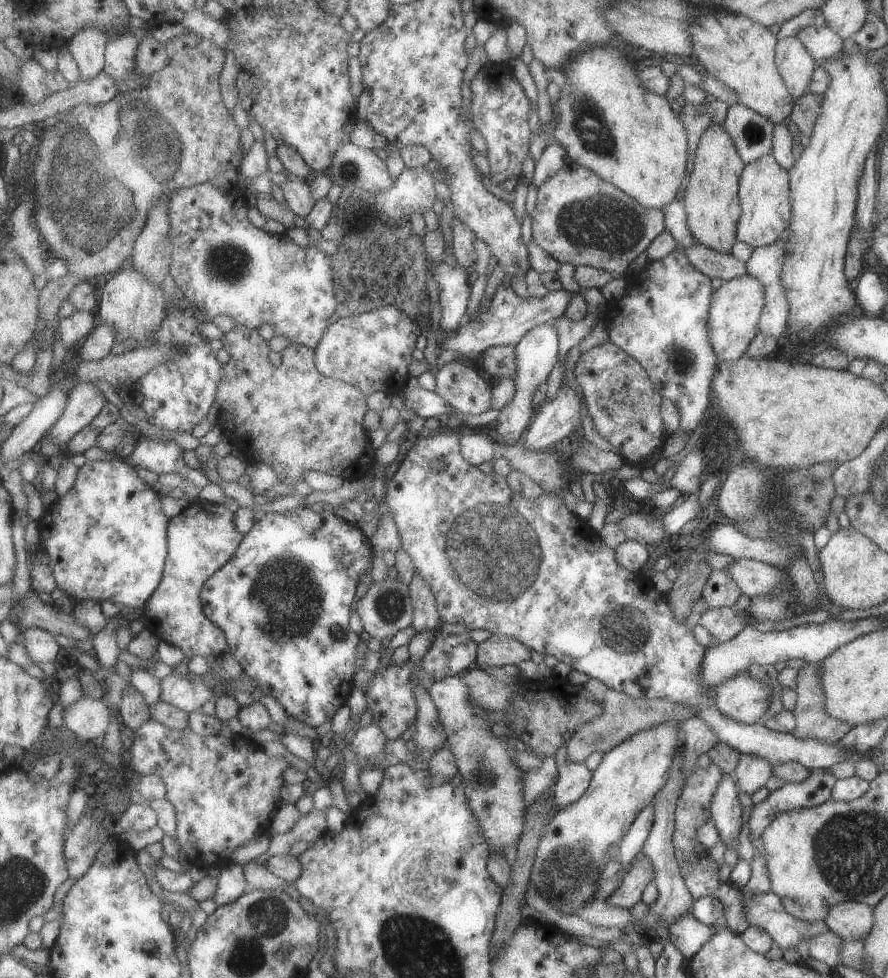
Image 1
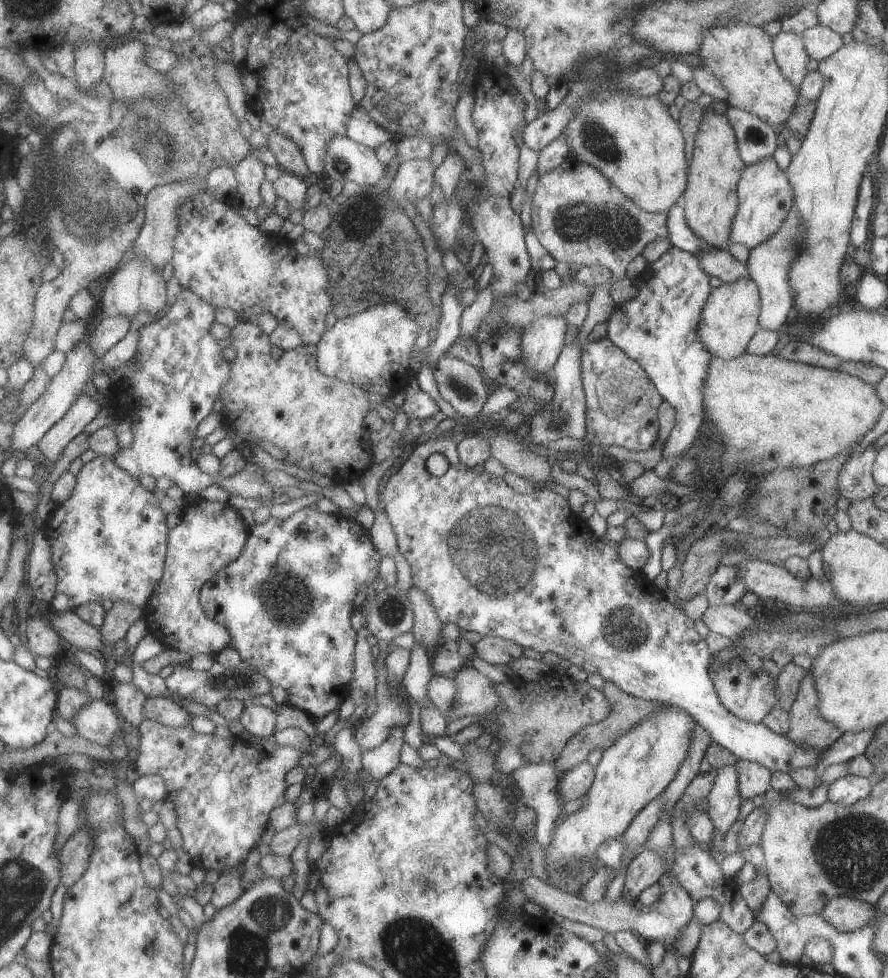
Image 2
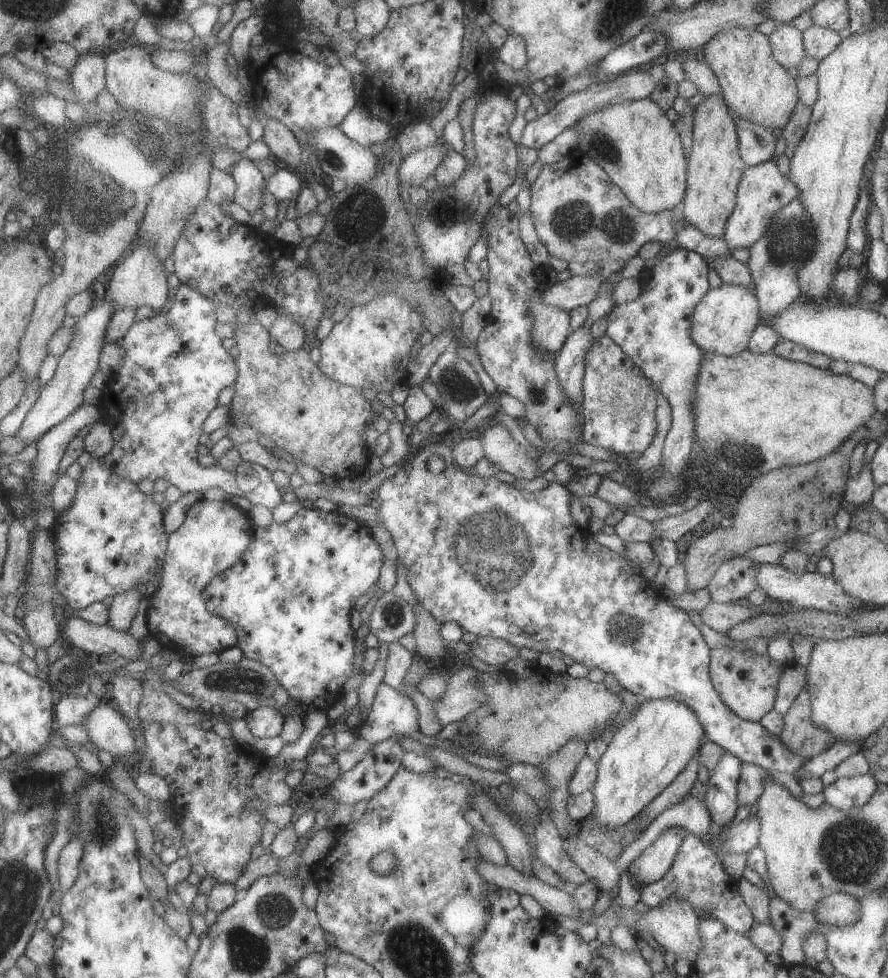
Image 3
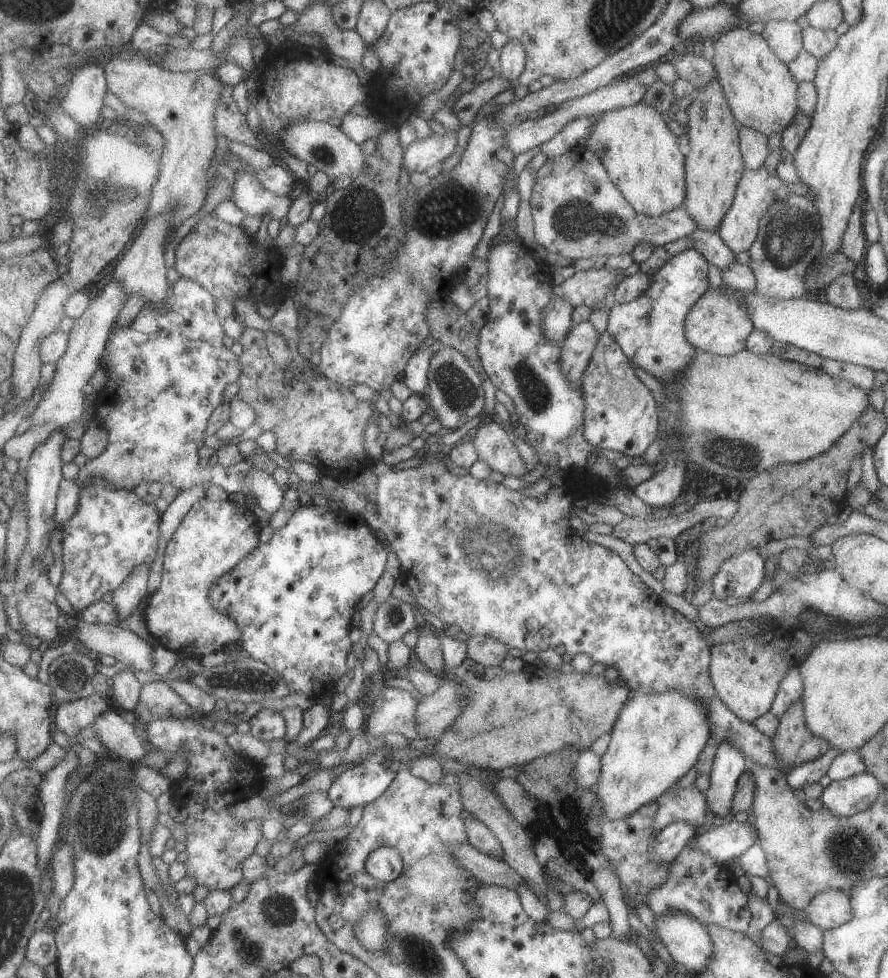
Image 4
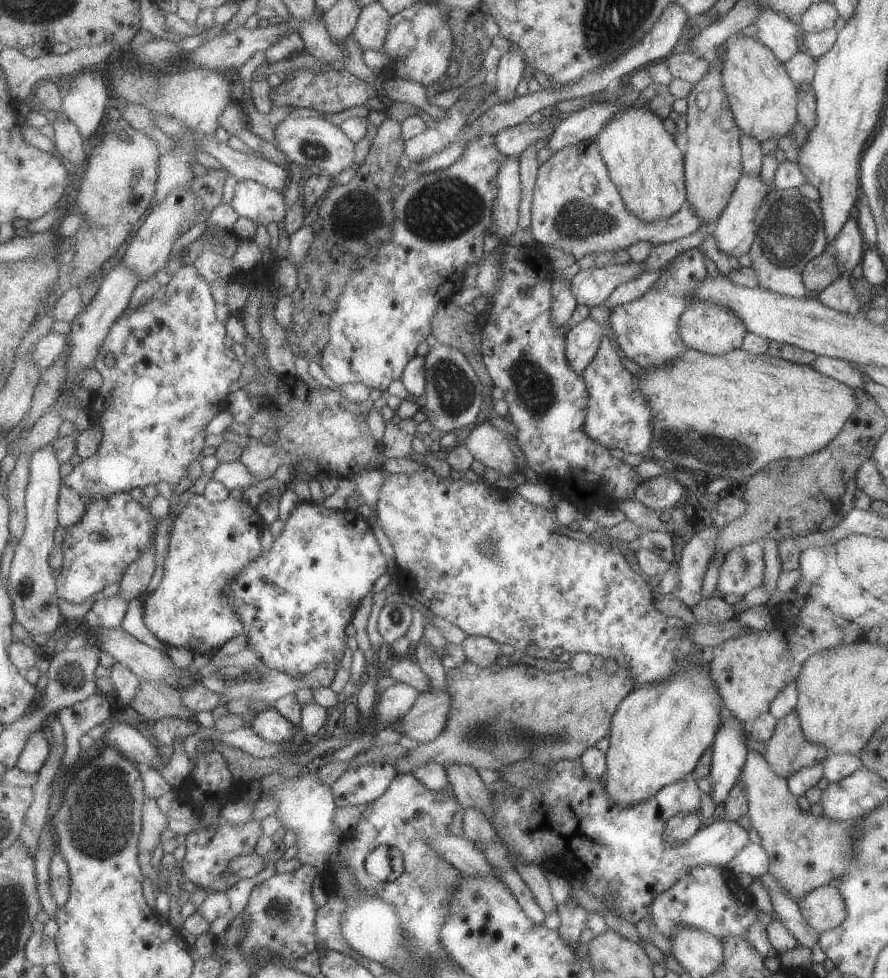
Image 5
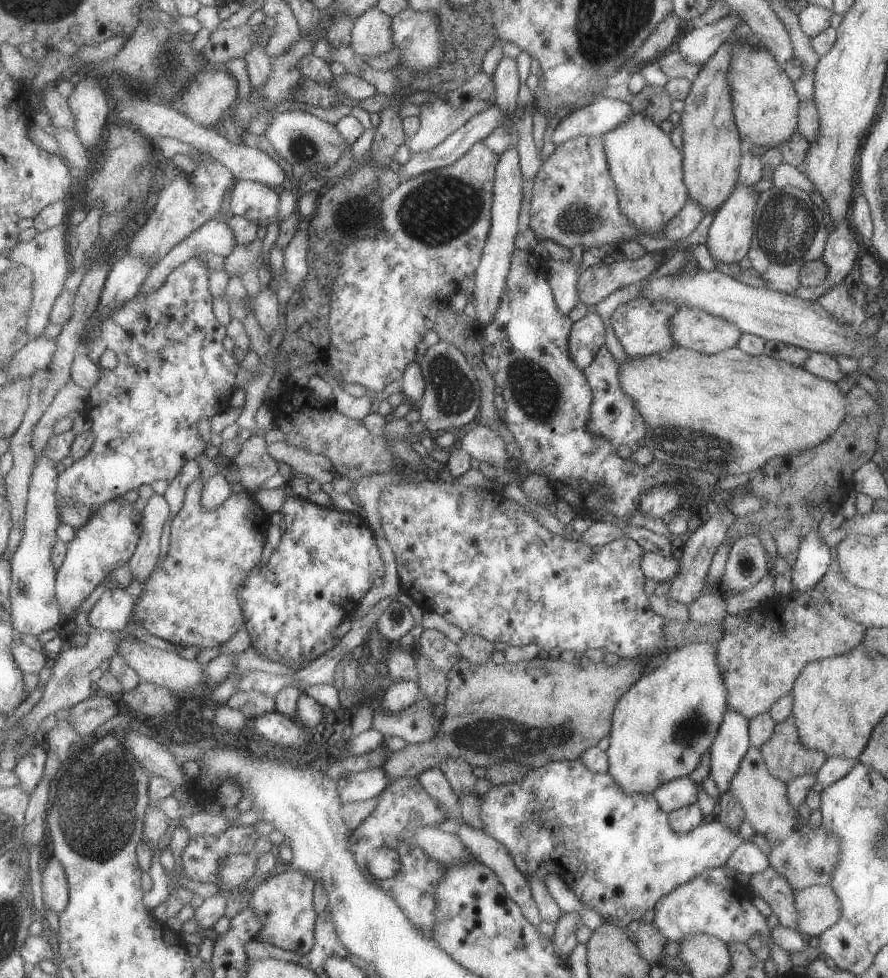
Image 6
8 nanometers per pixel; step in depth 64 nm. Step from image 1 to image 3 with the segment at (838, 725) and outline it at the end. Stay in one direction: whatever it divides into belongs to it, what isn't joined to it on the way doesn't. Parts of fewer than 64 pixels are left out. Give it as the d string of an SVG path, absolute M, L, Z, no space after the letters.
M804 685L782 716L784 727L779 738L788 751L810 759L829 748L836 740L810 718L810 694Z

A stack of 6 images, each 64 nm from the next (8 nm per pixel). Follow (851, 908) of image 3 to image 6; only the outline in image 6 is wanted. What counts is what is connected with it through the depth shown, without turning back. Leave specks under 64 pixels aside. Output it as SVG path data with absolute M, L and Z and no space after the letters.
M811 885L794 892L801 934L819 936L833 926L841 916L840 902L832 886Z

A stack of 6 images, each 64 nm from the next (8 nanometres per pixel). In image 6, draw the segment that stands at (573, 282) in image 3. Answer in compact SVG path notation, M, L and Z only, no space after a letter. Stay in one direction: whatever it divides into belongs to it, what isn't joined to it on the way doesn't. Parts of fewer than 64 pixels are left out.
M658 252L645 253L637 260L623 259L609 265L583 269L578 282L580 300L585 306L595 306L615 289L623 288L645 278L663 262Z

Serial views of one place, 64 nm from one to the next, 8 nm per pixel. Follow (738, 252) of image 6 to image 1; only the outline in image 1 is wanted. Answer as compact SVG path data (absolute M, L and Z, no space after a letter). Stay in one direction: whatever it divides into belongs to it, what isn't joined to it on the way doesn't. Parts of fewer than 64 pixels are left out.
M771 153L744 164L738 178L740 215L736 240L752 247L769 246L781 238L790 221L790 178Z

